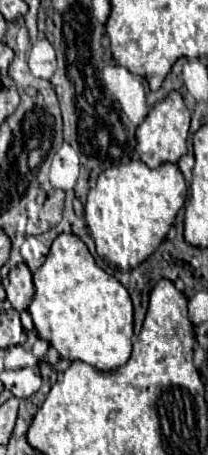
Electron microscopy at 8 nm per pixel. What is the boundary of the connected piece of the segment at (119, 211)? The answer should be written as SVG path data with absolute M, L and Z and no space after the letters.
M131 161L103 171L85 203L85 221L97 245L97 255L121 271L135 269L161 245L185 199L187 183L175 163L149 169L143 161Z

